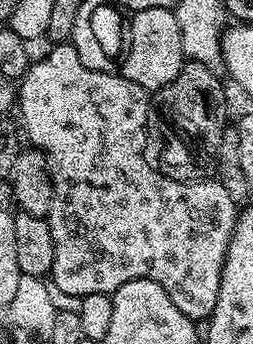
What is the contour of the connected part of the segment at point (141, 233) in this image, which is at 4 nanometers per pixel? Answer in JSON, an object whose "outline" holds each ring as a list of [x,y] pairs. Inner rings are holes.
{"outline":[[[59,42],[51,46],[51,49],[40,60],[38,57],[32,63],[23,75],[23,79],[18,81],[17,116],[19,112],[20,118],[23,119],[23,128],[27,131],[28,138],[31,139],[28,140],[30,147],[38,148],[46,156],[51,173],[51,185],[55,191],[49,213],[49,223],[53,234],[53,266],[49,273],[49,280],[56,293],[64,292],[67,296],[82,298],[89,294],[113,294],[121,286],[125,286],[125,282],[146,278],[157,282],[157,286],[161,286],[161,290],[165,290],[169,298],[173,298],[173,306],[177,306],[181,314],[185,314],[190,320],[203,322],[210,317],[213,306],[217,306],[217,294],[221,290],[223,277],[223,263],[237,215],[237,201],[229,198],[229,190],[225,190],[225,186],[221,186],[218,179],[174,180],[163,175],[158,167],[151,168],[149,160],[141,160],[141,140],[149,140],[149,117],[145,115],[145,101],[148,99],[149,94],[145,89],[129,82],[118,71],[89,70],[89,66],[85,66],[85,62],[77,58],[77,50],[70,42]],[[117,100],[127,102],[127,110],[133,112],[131,124],[125,124],[123,112],[121,112],[121,118],[117,118],[117,114],[113,112],[115,108],[111,106],[115,106]],[[129,126],[131,126],[131,134],[117,134],[117,132],[125,132]]]}

